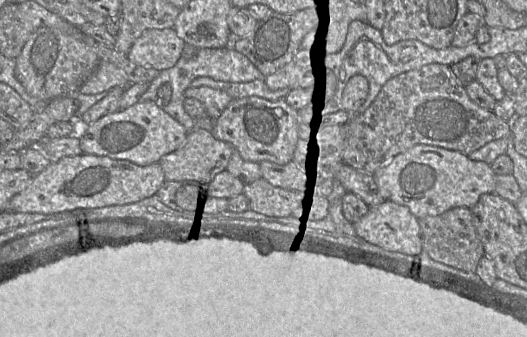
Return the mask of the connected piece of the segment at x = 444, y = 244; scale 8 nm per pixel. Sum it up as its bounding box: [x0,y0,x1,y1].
[419,207,485,272]

